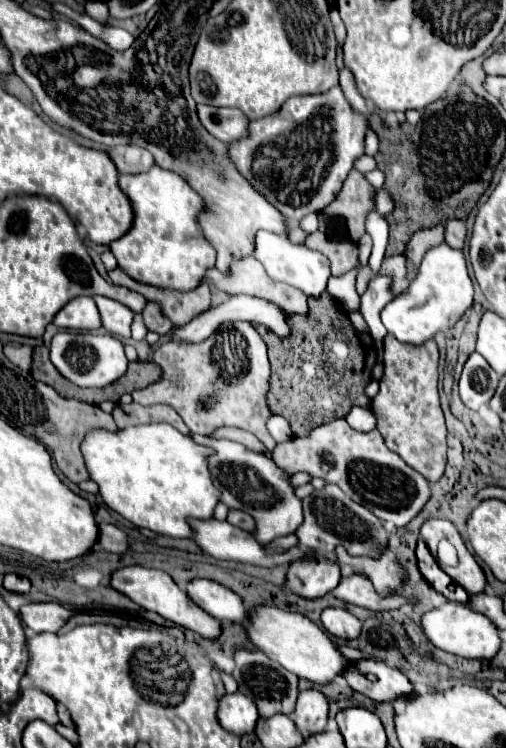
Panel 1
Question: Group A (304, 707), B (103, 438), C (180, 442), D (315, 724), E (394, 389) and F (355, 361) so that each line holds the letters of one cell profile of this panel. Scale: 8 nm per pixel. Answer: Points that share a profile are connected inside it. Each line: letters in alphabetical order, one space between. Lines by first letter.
A D
B C
E
F

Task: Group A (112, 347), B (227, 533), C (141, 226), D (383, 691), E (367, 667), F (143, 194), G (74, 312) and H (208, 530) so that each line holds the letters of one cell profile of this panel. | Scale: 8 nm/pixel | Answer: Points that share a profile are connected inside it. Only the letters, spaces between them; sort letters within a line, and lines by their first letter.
A
B H
C F
D E
G

